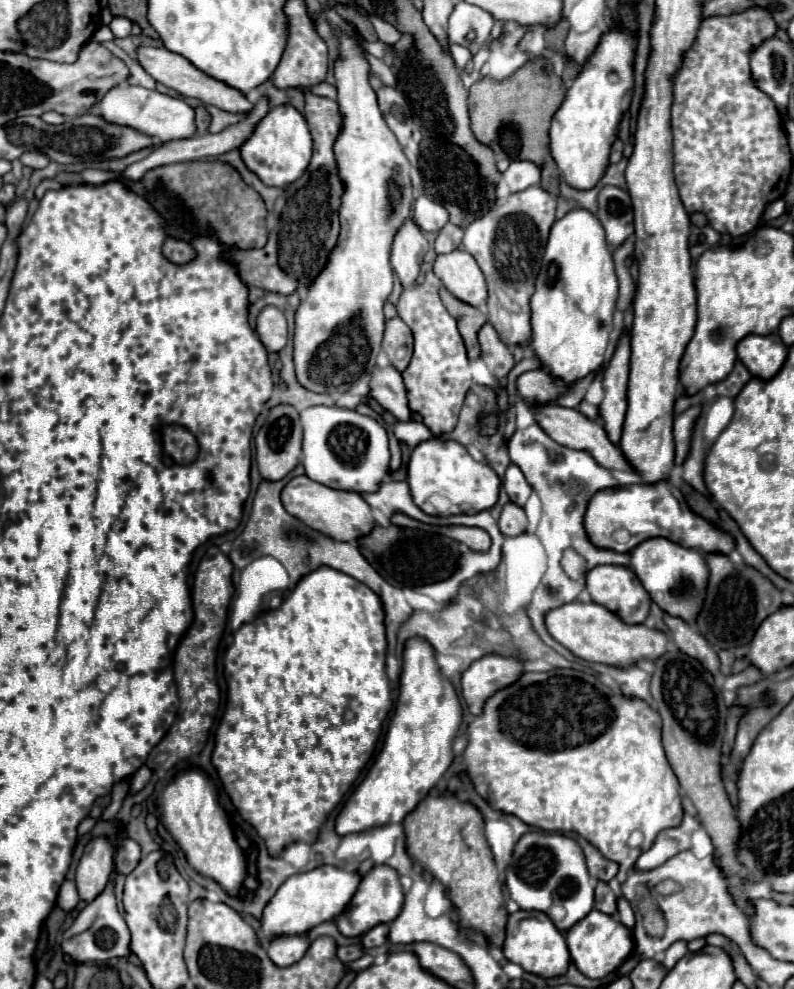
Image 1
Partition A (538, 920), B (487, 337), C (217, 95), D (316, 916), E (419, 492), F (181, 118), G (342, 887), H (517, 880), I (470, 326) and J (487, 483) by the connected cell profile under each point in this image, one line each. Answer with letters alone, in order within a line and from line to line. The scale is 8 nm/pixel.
A
B
C
D G
E J
F
H
I

